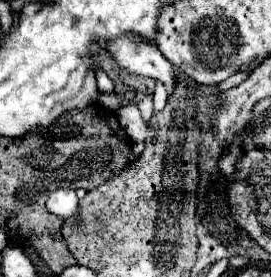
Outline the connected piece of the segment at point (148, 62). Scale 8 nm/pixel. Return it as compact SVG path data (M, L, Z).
M130 34L120 36L108 44L110 54L116 58L116 62L132 72L132 74L142 74L148 78L154 78L162 82L168 90L176 86L176 70L174 66L162 56L162 52L148 42L140 42L136 38L130 38Z

